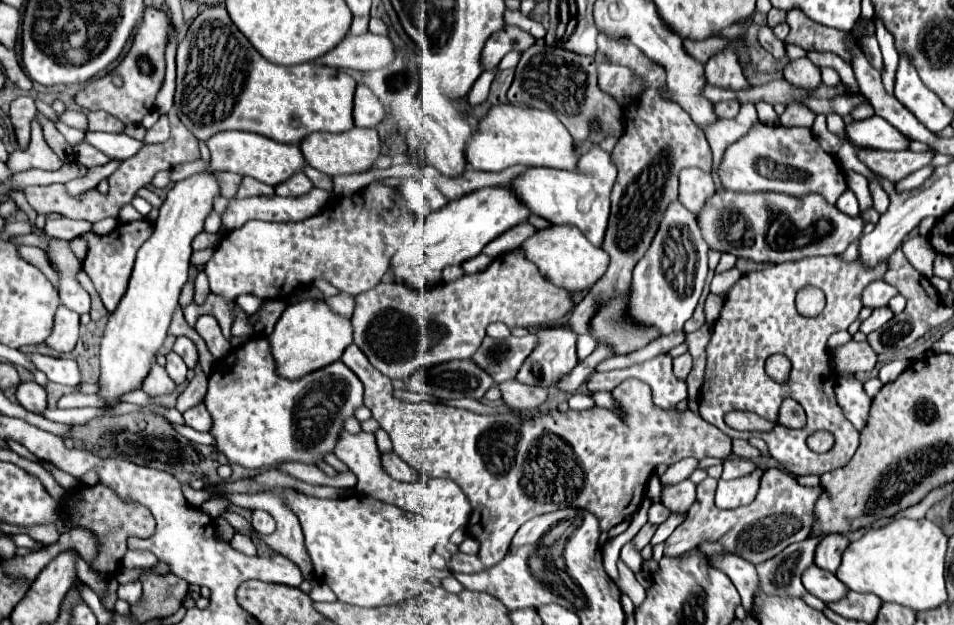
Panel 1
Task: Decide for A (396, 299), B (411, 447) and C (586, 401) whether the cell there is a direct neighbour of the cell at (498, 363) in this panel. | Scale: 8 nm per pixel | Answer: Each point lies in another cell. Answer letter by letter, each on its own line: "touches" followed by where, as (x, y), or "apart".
A: touches (479, 347)
B: apart
C: apart

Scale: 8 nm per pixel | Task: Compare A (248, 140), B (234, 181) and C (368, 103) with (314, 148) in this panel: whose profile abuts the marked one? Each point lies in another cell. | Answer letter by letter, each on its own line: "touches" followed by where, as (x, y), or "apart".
A: touches (302, 155)
B: apart
C: touches (365, 127)

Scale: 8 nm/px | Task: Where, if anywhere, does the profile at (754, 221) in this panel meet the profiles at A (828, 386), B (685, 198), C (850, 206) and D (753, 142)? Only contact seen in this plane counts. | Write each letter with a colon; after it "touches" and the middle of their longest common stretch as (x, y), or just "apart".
A: touches (806, 257)
B: touches (706, 202)
C: touches (846, 213)
D: touches (783, 193)

